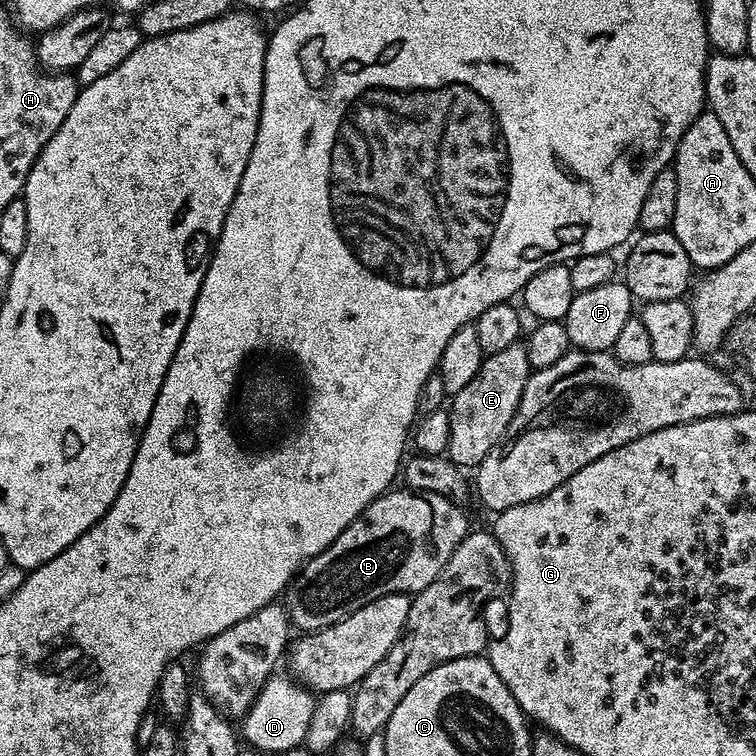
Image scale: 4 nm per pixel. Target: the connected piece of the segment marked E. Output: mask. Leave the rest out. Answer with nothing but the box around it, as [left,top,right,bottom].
[446,341,531,470]

